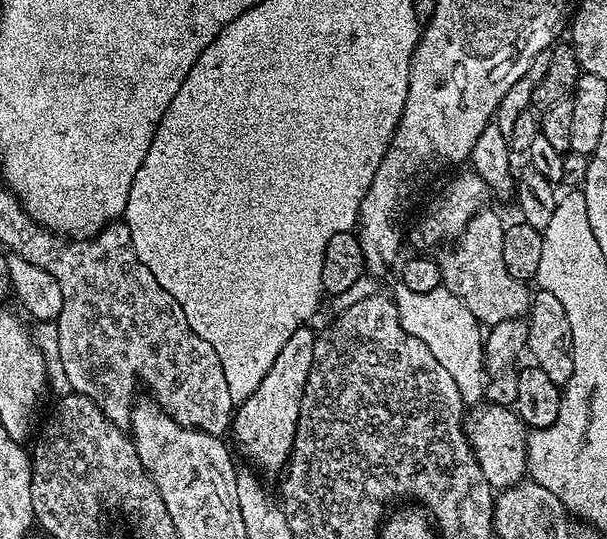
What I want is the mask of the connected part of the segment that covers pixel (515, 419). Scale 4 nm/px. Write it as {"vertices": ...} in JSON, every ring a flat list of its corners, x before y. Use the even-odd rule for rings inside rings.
{"vertices":[[486,401,472,406,466,412,463,431,477,457,477,465,481,465,481,473,485,473,485,481,489,481,491,488,502,489,524,482,528,474,527,437,529,431,512,408,493,405]]}

